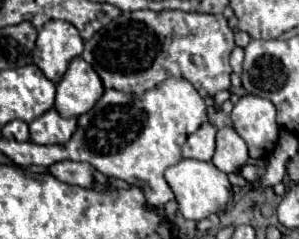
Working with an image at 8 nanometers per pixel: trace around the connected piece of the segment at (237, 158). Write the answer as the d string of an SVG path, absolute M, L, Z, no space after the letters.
M229 125L217 129L217 149L213 155L213 165L223 173L233 173L249 159L245 141Z

